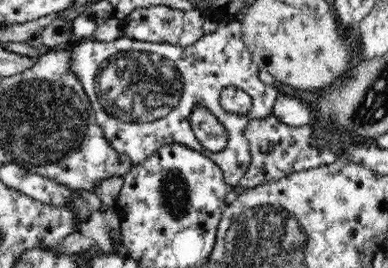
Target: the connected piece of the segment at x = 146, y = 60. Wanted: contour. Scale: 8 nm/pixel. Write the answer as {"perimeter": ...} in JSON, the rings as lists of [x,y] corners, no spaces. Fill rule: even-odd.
{"perimeter":[[[237,19],[224,20],[211,34],[205,34],[190,46],[180,47],[170,43],[140,42],[126,37],[116,38],[110,42],[86,41],[75,42],[67,47],[72,57],[72,72],[76,74],[82,87],[87,92],[95,119],[108,142],[130,142],[130,144],[111,144],[118,154],[127,154],[131,166],[142,164],[150,154],[166,144],[183,144],[197,150],[215,162],[222,171],[223,179],[230,188],[237,188],[243,174],[251,163],[249,140],[245,137],[245,128],[249,120],[272,116],[278,96],[275,85],[266,85],[258,77],[259,66],[253,61],[244,41],[242,41],[241,24]],[[236,86],[247,92],[252,100],[252,108],[246,115],[239,115],[222,109],[220,90]],[[203,104],[224,125],[227,132],[226,146],[218,152],[212,152],[202,146],[196,138],[190,124],[192,108]]]}

